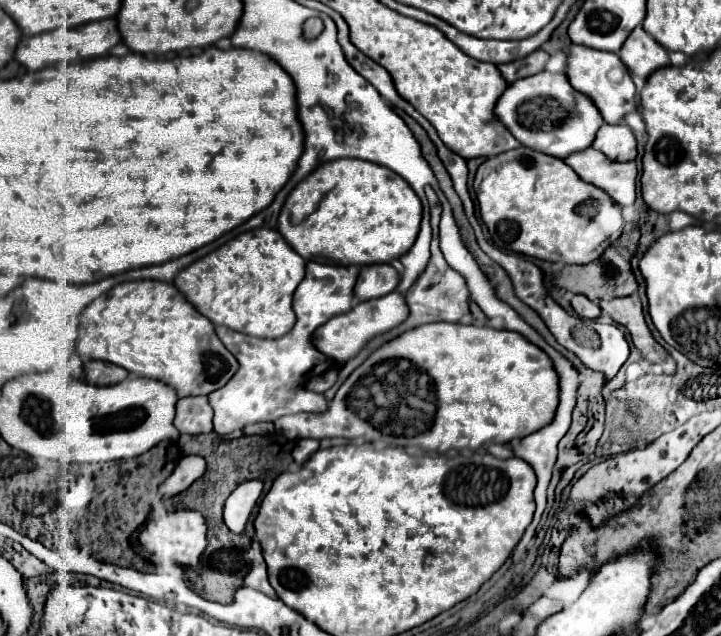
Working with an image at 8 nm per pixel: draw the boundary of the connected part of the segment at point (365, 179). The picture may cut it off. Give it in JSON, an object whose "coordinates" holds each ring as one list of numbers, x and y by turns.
{"coordinates":[[336,159,320,165,286,199,278,229,286,243,306,261,326,265,390,263,414,245,422,203,414,189,394,171,362,161]]}

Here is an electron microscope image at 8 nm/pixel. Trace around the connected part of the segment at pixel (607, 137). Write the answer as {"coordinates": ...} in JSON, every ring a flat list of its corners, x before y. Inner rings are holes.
{"coordinates":[[604,123,598,133,596,141,592,143,594,149,602,151,612,161,632,161,636,159,636,139,628,125,608,125]]}

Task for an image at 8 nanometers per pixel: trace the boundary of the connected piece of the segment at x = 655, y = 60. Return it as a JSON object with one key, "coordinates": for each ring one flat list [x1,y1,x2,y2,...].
{"coordinates":[[642,27,634,29,624,41,620,49,620,59,640,79,648,79,654,71,670,65,668,51,658,45]]}

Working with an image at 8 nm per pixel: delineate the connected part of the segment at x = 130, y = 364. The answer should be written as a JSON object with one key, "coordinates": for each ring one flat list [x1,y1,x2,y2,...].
{"coordinates":[[152,279,126,281,90,303,80,315,80,335,76,347,86,359,102,359,116,363,138,377,158,379,174,387,180,397,208,395,226,385,238,369,238,361,218,339,214,325,202,317,202,313,198,313,198,309,194,309,194,305,190,305,172,283]]}

